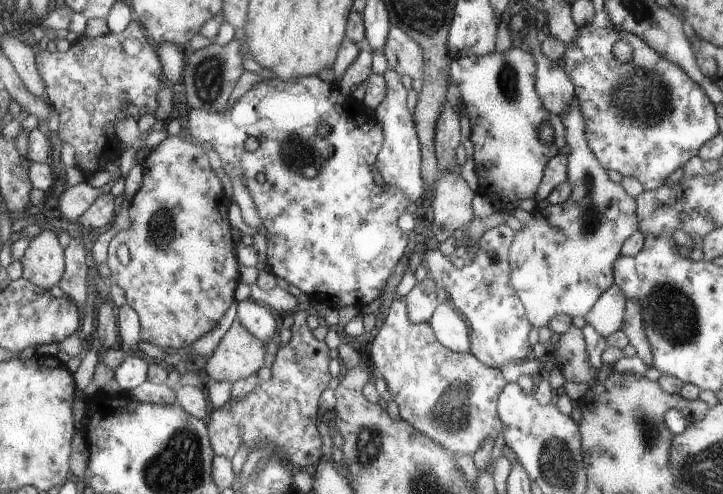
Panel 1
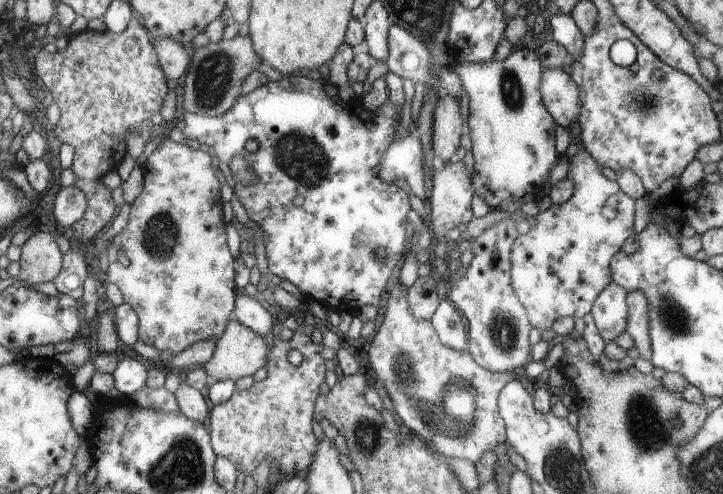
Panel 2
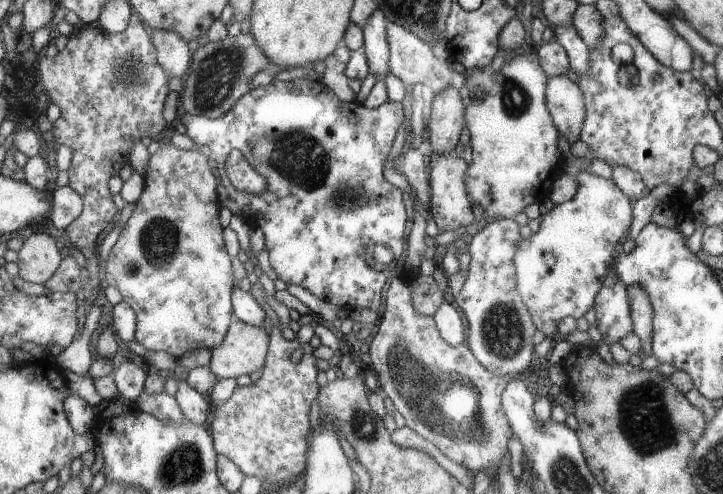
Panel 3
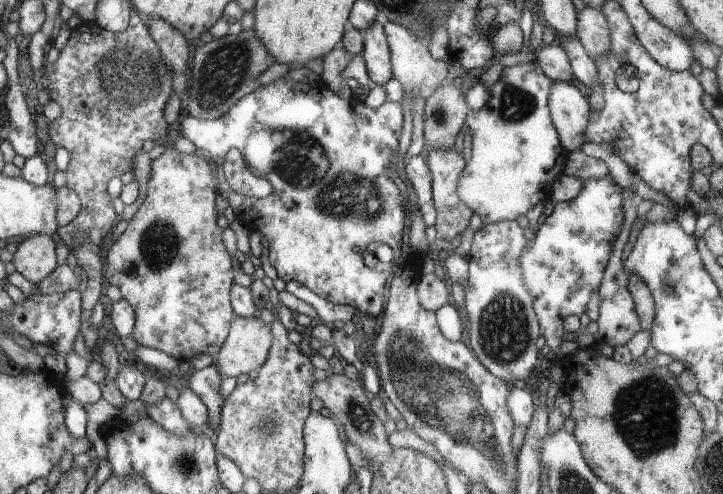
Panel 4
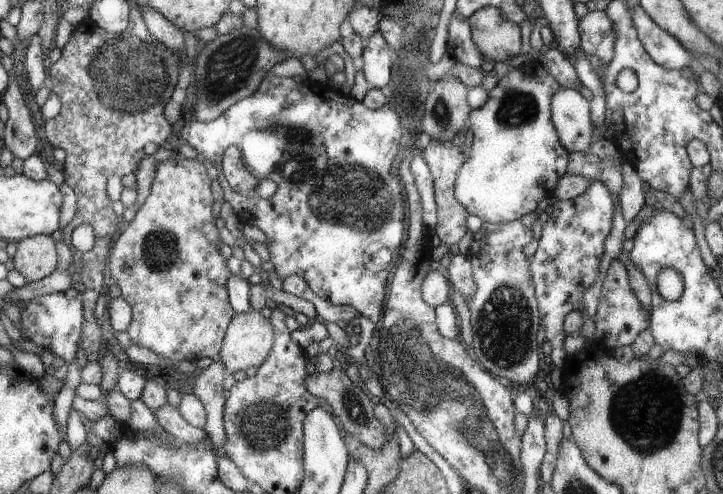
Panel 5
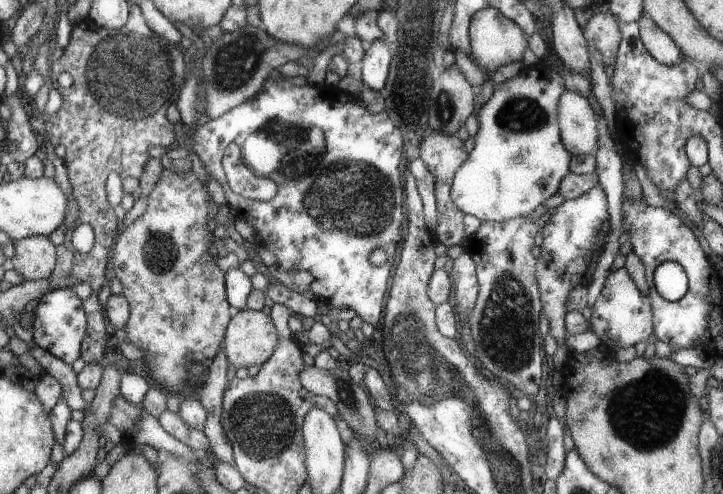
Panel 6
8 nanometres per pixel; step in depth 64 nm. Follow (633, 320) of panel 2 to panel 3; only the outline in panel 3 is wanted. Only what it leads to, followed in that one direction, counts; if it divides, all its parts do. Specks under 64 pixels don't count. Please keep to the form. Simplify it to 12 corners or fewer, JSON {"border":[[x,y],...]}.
{"border":[[639,285],[626,288],[631,304],[632,333],[650,356],[651,301]]}

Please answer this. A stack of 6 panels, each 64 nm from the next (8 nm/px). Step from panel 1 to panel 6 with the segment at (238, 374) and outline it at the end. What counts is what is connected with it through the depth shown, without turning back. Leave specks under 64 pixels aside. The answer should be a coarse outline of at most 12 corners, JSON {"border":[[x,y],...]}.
{"border":[[243,308],[227,324],[228,364],[265,363],[278,344],[271,316]]}

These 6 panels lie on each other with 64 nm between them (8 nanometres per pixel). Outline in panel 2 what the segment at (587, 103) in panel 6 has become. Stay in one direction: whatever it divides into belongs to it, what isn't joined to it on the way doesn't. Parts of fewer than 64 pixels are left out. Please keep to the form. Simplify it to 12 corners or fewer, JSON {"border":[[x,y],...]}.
{"border":[[542,69],[540,92],[566,131],[580,113],[578,86],[563,69]]}

